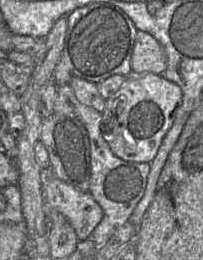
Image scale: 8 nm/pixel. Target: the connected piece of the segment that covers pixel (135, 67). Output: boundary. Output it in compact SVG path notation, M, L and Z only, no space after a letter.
M138 30L131 55L131 75L162 75L166 67L167 56L162 45L149 33Z

